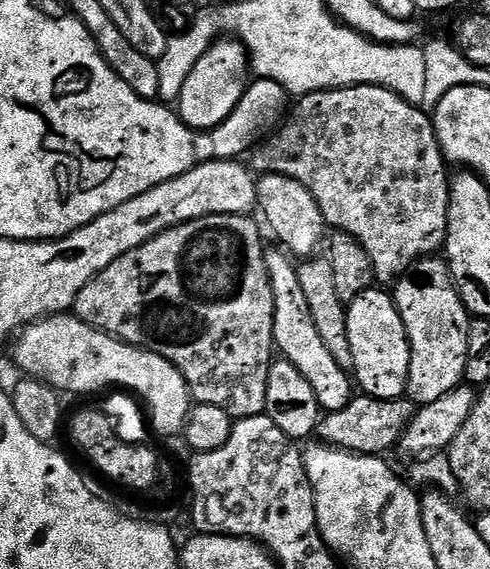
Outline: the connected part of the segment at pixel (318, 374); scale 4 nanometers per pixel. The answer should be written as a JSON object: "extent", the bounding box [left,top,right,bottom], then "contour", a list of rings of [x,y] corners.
{"extent":[270,262,352,411],"contour":[[[286,262],[282,264],[274,264],[270,266],[270,283],[273,290],[273,336],[277,351],[281,354],[285,361],[292,363],[304,380],[308,380],[308,384],[312,386],[312,392],[316,396],[319,407],[323,411],[339,410],[350,403],[352,391],[350,391],[350,382],[352,386],[352,378],[347,371],[340,368],[340,364],[336,364],[336,360],[332,360],[332,352],[328,352],[328,348],[324,348],[324,344],[320,340],[320,334],[316,329],[316,324],[312,321],[312,314],[309,311],[308,300],[305,299],[304,291],[301,290],[300,280],[297,267]]]}

